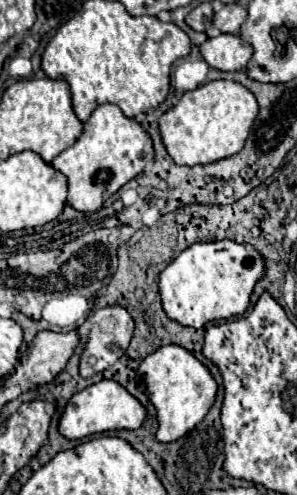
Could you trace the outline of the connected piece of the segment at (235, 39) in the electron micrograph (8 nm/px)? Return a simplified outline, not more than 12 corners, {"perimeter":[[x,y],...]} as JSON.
{"perimeter":[[221,33],[201,45],[213,69],[247,67],[253,47]]}

